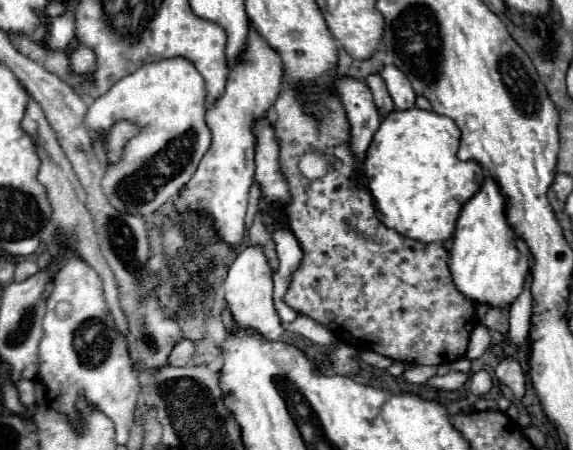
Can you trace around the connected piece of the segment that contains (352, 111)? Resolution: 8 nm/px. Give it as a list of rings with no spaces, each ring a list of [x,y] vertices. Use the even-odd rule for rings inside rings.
[[[341,77],[337,81],[337,89],[351,123],[351,149],[357,155],[357,159],[363,161],[367,147],[371,145],[373,133],[379,129],[381,123],[379,111],[375,109],[375,101],[365,81],[359,81],[355,77]]]

